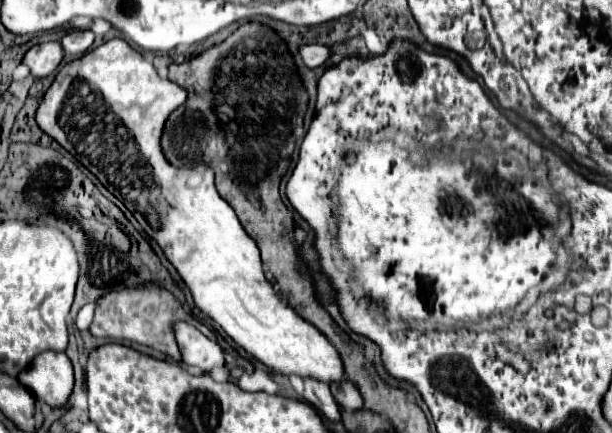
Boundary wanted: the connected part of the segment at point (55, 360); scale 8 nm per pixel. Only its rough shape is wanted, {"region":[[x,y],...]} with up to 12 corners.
{"region":[[45,351],[19,381],[49,407],[73,391],[65,353]]}

